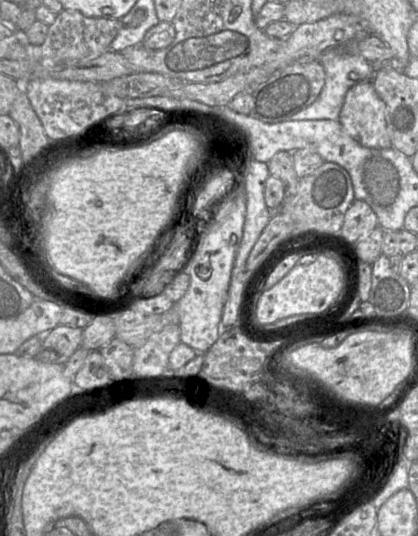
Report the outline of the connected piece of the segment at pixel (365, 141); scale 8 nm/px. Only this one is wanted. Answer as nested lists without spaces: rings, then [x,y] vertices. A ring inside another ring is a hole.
[[[370,80],[359,81],[347,91],[338,121],[345,132],[364,147],[391,147],[385,104]]]

